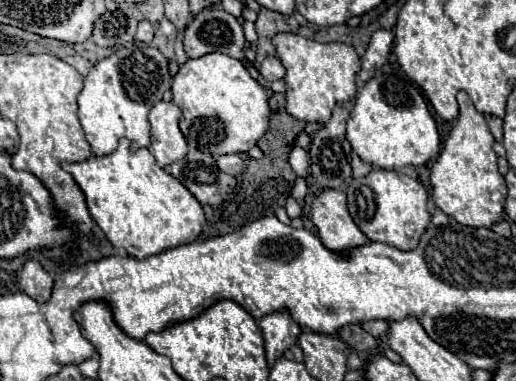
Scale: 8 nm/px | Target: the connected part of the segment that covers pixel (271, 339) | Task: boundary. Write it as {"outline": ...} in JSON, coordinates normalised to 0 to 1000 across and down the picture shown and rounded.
{"outline":[[[533,816],[514,827],[510,837],[498,843],[510,895],[514,895],[514,921],[517,921],[517,953],[529,958],[533,942],[548,937],[552,916],[560,916],[568,900],[576,900],[583,879],[583,853],[576,853],[556,816]]]}

